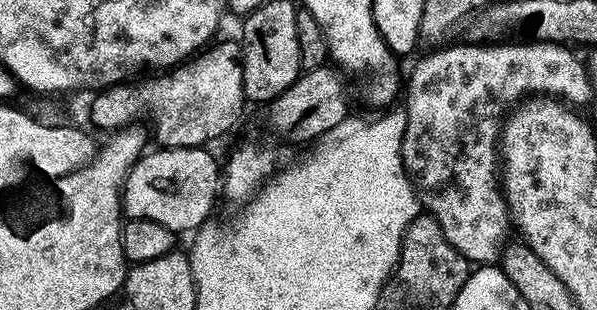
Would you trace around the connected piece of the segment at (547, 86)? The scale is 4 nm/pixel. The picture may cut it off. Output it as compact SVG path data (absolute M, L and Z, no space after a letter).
M548 42L464 43L441 48L423 57L414 66L409 80L407 76L407 87L403 92L405 133L401 139L401 157L424 211L439 222L447 242L451 242L451 246L455 246L466 260L485 266L498 259L506 239L505 227L511 224L505 197L499 187L499 137L505 104L512 105L526 94L561 94L557 92L567 91L574 49Z

